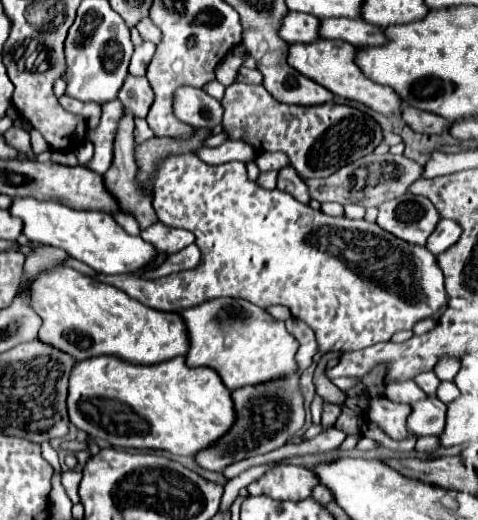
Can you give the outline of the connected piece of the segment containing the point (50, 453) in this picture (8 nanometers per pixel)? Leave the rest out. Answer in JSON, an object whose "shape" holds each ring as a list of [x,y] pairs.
{"shape":[[[44,442],[41,444],[42,457],[48,461],[48,463],[53,467],[54,473],[61,473],[61,466],[59,463],[57,451],[50,445],[49,442]]]}

